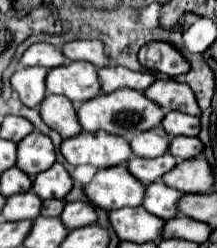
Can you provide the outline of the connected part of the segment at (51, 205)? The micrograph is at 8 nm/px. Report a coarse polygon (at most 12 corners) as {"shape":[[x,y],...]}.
{"shape":[[46,199],[42,203],[42,217],[58,217],[64,201]]}

